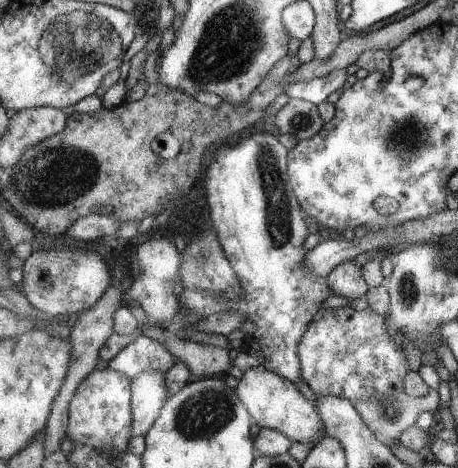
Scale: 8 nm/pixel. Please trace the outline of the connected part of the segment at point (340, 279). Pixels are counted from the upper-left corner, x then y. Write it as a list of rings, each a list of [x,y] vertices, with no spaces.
[[[354,260],[338,265],[327,279],[336,296],[346,299],[366,297],[370,289],[363,277],[363,267],[356,265]]]

